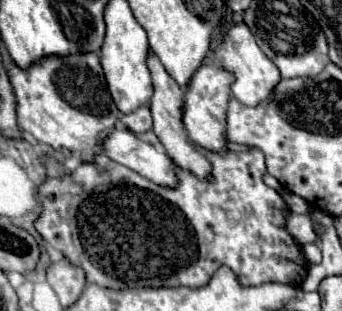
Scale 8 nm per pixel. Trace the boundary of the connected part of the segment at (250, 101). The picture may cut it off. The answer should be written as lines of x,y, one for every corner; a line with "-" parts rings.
235,23
225,33
223,41
217,45
217,49
213,53
215,53
215,61
219,63
219,67
235,77
235,81
231,85
231,93
245,105
257,105
257,103
265,101
281,79
277,65
273,65
273,61
269,61
269,57
265,57
265,53
259,49
253,33
249,31
249,27
245,23

